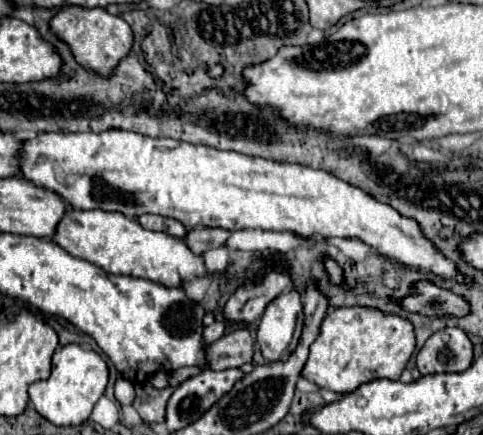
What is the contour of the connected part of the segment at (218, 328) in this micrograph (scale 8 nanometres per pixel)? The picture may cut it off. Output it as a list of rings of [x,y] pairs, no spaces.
[[[213,322],[211,326],[207,326],[203,330],[203,344],[211,344],[219,340],[223,336],[223,330],[225,330],[225,322]]]

